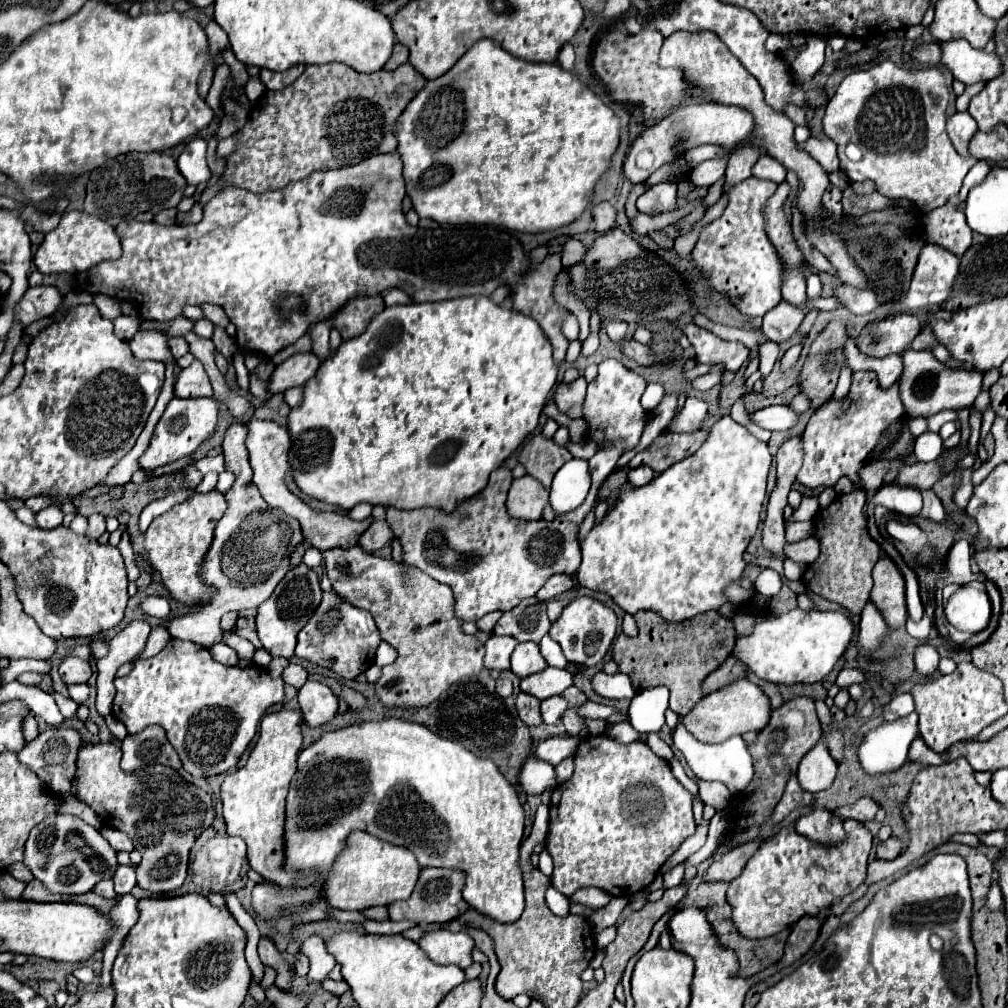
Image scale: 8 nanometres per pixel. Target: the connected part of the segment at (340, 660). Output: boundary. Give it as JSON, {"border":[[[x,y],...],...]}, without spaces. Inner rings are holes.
{"border":[[[324,592],[322,604],[298,634],[296,656],[310,660],[318,666],[330,668],[346,680],[354,680],[358,674],[366,672],[374,664],[374,652],[378,644],[380,632],[370,612],[352,608],[346,600],[336,596],[336,592]]]}

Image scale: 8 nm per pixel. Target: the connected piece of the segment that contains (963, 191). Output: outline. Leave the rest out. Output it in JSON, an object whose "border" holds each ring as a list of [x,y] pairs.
{"border":[[[976,162],[976,166],[966,174],[966,178],[964,178],[962,188],[959,191],[958,198],[960,201],[965,201],[970,190],[980,184],[986,176],[988,176],[988,172],[990,172],[990,166],[988,166],[988,162]]]}

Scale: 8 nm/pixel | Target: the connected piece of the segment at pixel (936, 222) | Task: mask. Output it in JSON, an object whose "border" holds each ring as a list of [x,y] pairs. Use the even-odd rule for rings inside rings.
{"border":[[[948,202],[924,216],[924,234],[928,244],[942,246],[958,258],[972,246],[972,230],[956,202]]]}

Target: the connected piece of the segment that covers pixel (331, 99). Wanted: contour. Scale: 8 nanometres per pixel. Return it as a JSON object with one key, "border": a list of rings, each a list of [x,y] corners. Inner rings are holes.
{"border":[[[340,62],[306,66],[288,88],[266,90],[258,98],[242,130],[242,146],[228,156],[228,170],[220,178],[224,182],[210,184],[202,192],[200,204],[206,204],[226,184],[266,192],[296,182],[314,170],[340,168],[374,154],[396,152],[394,126],[424,84],[426,78],[410,64],[402,64],[394,72],[378,70],[374,74],[358,74]]]}

